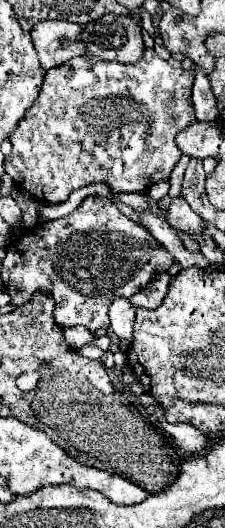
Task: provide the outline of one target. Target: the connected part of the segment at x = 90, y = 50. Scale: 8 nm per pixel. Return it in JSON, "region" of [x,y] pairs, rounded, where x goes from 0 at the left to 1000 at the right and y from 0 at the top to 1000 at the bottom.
{"region":[[[453,30],[373,49],[373,68],[391,68],[382,106],[596,121],[640,102],[631,53],[587,30]]]}

